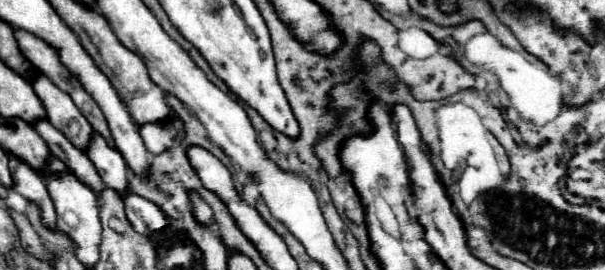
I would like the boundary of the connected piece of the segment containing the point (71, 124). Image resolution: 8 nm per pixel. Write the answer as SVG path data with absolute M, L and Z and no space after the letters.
M43 73L31 79L31 87L43 107L47 107L47 119L79 149L85 149L93 127L87 123L85 115L71 103L71 97L65 91L59 91Z

